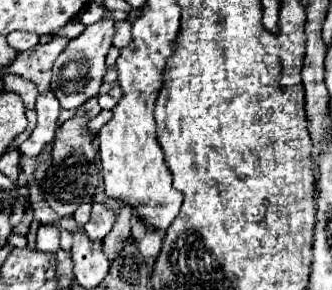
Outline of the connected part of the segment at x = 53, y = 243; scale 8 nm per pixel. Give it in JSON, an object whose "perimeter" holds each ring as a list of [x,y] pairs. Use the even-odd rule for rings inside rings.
{"perimeter":[[[39,225],[37,229],[37,249],[45,253],[57,253],[59,249],[59,231],[55,225]]]}

